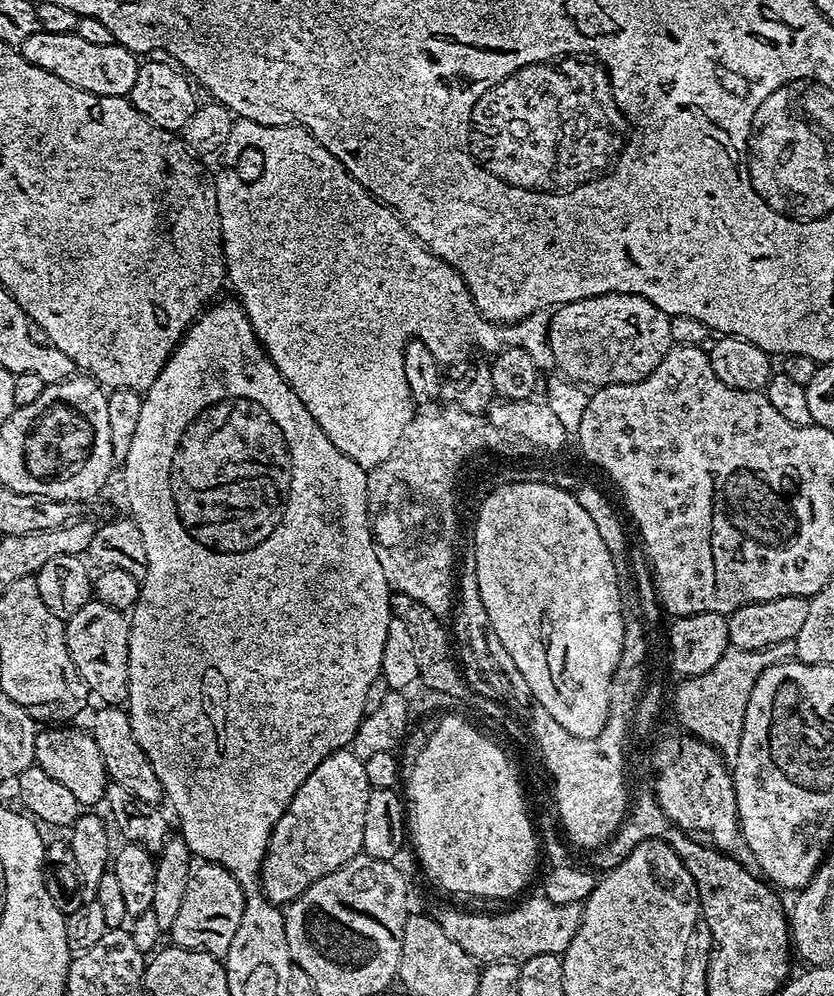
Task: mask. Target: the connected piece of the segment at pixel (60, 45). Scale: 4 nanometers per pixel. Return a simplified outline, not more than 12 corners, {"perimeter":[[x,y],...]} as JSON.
{"perimeter":[[41,30],[26,62],[99,96],[127,97],[137,53]]}

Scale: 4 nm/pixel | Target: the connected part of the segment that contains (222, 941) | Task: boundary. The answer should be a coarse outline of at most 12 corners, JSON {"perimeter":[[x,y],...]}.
{"perimeter":[[217,860],[191,869],[183,935],[231,946],[244,877]]}

